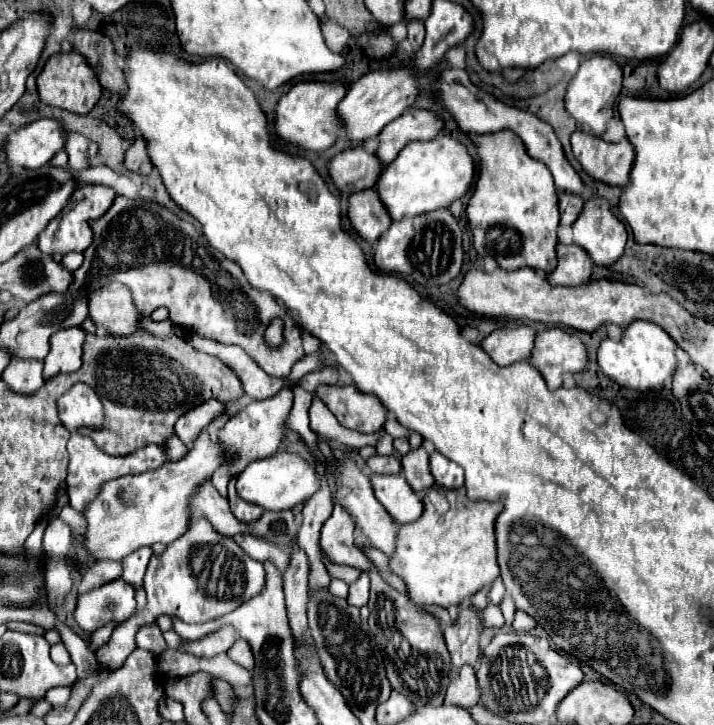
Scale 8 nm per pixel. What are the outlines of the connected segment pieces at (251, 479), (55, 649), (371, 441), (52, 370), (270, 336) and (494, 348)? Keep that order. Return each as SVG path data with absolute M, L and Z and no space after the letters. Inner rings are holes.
M278 451L278 455L250 463L238 475L236 489L238 489L238 495L250 503L256 503L270 511L282 511L282 509L292 509L294 505L308 501L320 489L320 475L316 467L304 461L300 455Z
M58 641L58 643L54 643L52 645L52 653L50 653L54 659L56 659L56 663L70 663L72 661L72 657L70 657L70 653L68 653L68 649L64 647L64 643L62 641Z
M316 396L312 399L309 409L309 426L317 434L323 435L329 441L338 441L342 445L362 449L366 445L376 445L380 437L386 433L384 427L372 435L356 435L356 431L350 431L340 425L336 417L325 406L325 404Z
M68 327L56 331L50 339L50 353L44 359L44 379L50 379L58 373L78 371L82 365L82 345L86 331L82 327Z
M272 321L270 327L266 329L266 341L270 345L282 343L282 321Z
M532 327L496 329L484 341L482 347L498 365L510 365L516 361L528 361L534 349L536 331Z

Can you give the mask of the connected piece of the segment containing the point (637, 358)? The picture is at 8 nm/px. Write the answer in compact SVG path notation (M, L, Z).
M650 321L630 323L620 339L606 339L598 347L598 365L616 383L636 391L660 391L672 381L676 371L676 341L658 325Z

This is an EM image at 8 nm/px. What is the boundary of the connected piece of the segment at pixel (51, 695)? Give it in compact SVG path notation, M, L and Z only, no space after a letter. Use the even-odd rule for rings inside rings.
M54 687L54 689L50 689L46 693L44 699L48 703L52 703L54 707L60 707L60 705L64 705L70 699L70 693L72 693L72 687Z

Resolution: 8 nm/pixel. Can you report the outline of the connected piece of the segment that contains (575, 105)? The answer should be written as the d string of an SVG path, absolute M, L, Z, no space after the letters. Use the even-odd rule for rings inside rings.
M604 55L584 57L576 77L568 85L568 91L564 97L566 111L594 135L604 135L608 129L608 123L614 117L614 103L622 91L622 79L624 79L622 67L614 59Z

